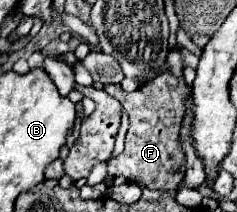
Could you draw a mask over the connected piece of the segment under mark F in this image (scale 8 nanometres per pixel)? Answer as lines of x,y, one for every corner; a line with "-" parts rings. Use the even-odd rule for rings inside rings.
161,72
157,78
153,78
151,82
147,82
145,86
141,86
139,90
135,90
131,94
125,94
121,90
121,86
115,86
115,84
105,86
105,90
113,98
117,98
123,104
125,112
129,114
129,130
127,130
127,138
125,138
125,150
121,156
111,158
107,165
106,162
101,162
94,166
86,184
93,186
103,182
108,175
107,168
109,168
111,176
123,176
129,182
137,182
141,188
161,188
161,190
173,192
183,180
183,152
179,148
179,124
183,118
183,96
187,96
189,86
185,84
185,80
177,80
169,72

